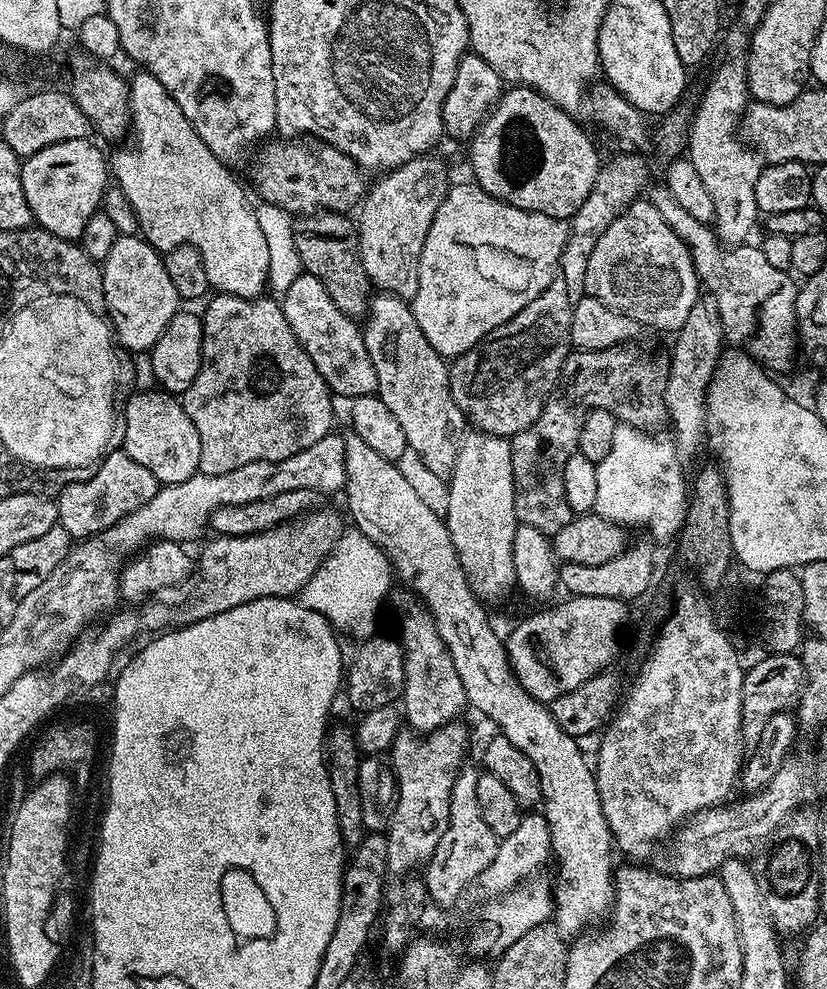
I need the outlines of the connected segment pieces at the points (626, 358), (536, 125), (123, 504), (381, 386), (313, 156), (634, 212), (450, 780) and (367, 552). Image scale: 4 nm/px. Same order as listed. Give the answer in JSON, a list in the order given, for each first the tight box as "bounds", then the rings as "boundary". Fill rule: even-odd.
[{"bounds":[511,343,669,538],"boundary":[[[631,343],[615,344],[606,350],[585,352],[576,350],[568,357],[564,364],[565,381],[573,385],[566,398],[559,396],[549,399],[544,405],[542,414],[530,427],[522,430],[518,435],[511,437],[512,442],[512,469],[514,470],[514,486],[516,487],[516,519],[526,526],[534,526],[534,530],[543,532],[551,538],[562,526],[566,526],[574,518],[570,506],[566,502],[566,486],[562,486],[562,470],[566,470],[566,462],[580,447],[580,431],[588,413],[595,408],[604,408],[614,414],[617,421],[628,424],[630,427],[641,428],[647,433],[655,433],[669,423],[668,407],[664,404],[664,395],[668,385],[668,369],[664,364],[651,360],[642,349]]]},{"bounds":[468,86,602,220],"boundary":[[[512,86],[492,105],[488,117],[480,124],[480,129],[472,136],[468,148],[468,160],[472,163],[475,183],[480,185],[486,194],[530,210],[538,214],[550,214],[559,220],[568,220],[586,202],[590,190],[600,173],[602,156],[596,153],[592,140],[580,129],[571,111],[558,107],[550,102],[535,88]]]},{"bounds":[55,450,158,542],"boundary":[[[123,450],[109,451],[96,464],[92,476],[86,482],[65,484],[55,497],[58,506],[58,524],[72,535],[73,541],[80,542],[85,538],[96,538],[110,526],[114,526],[126,514],[138,510],[138,506],[146,506],[150,498],[154,498],[158,482],[146,466],[134,462]]]},{"bounds":[362,292,466,477],"boundary":[[[390,292],[373,295],[368,302],[368,315],[363,317],[362,331],[366,342],[366,354],[370,354],[370,362],[374,362],[374,374],[378,374],[378,386],[375,395],[386,402],[387,408],[393,412],[394,418],[402,426],[406,434],[409,449],[420,455],[424,468],[436,476],[451,477],[452,467],[458,458],[460,441],[466,435],[466,417],[464,411],[454,402],[454,394],[450,390],[448,377],[449,365],[445,357],[439,356],[426,342],[426,334],[422,334],[422,326],[418,326],[418,318],[414,318],[411,303],[403,296],[394,296]]]},{"bounds":[252,138,366,214],"boundary":[[[276,138],[265,143],[255,156],[252,184],[261,196],[259,199],[291,214],[322,211],[347,213],[348,208],[355,209],[361,203],[366,191],[366,183],[364,184],[363,178],[360,177],[360,165],[330,144]]]},{"bounds":[584,199,702,334],"boundary":[[[647,199],[636,200],[620,216],[614,218],[594,246],[594,254],[588,256],[588,265],[584,275],[587,295],[597,296],[606,306],[634,318],[645,329],[661,328],[669,334],[675,333],[686,322],[702,285],[694,270],[692,255],[688,244],[666,222],[655,206]]]},{"bounds":[387,722,468,877],"boundary":[[[453,722],[442,726],[436,732],[424,735],[413,734],[408,730],[401,730],[396,736],[390,749],[390,763],[396,774],[396,805],[394,818],[390,818],[387,830],[388,837],[388,871],[393,877],[403,877],[412,874],[416,867],[427,865],[429,858],[434,854],[438,842],[442,842],[442,834],[450,818],[450,796],[456,776],[460,769],[465,767],[464,755],[468,752],[468,728],[461,722]]]},{"bounds":[298,530,394,642],"boundary":[[[348,530],[336,543],[336,549],[324,559],[324,565],[306,582],[298,600],[322,614],[337,633],[357,636],[357,641],[363,642],[381,631],[380,611],[392,584],[394,573],[386,553],[362,533]]]}]

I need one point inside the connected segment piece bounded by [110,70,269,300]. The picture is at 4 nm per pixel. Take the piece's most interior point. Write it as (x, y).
(181, 193)

